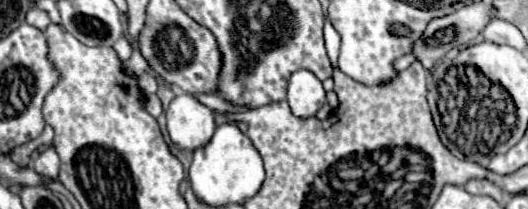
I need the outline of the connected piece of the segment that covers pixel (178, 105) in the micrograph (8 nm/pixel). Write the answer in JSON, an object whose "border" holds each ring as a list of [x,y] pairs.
{"border":[[[179,94],[167,110],[167,130],[179,150],[195,152],[209,144],[215,132],[213,110],[203,106],[191,94]]]}

